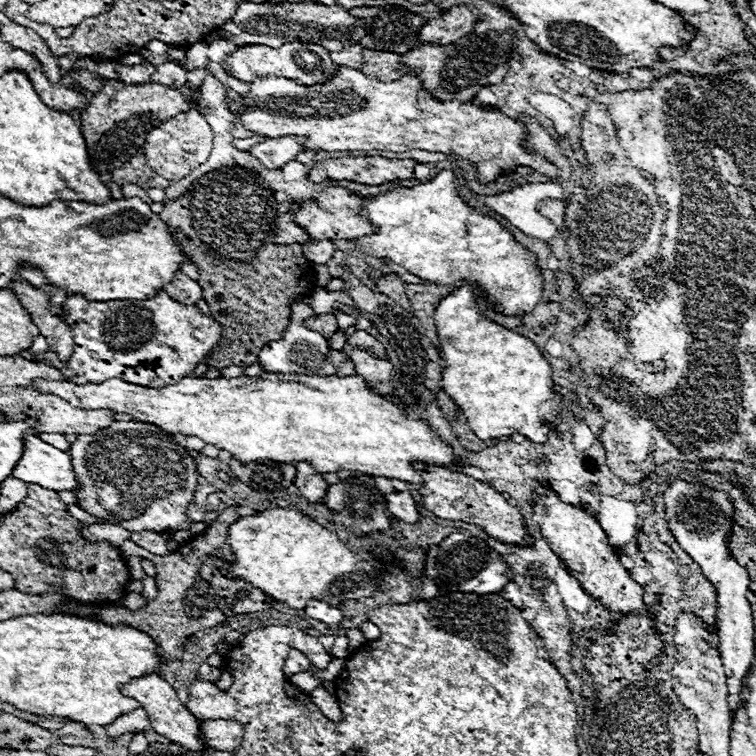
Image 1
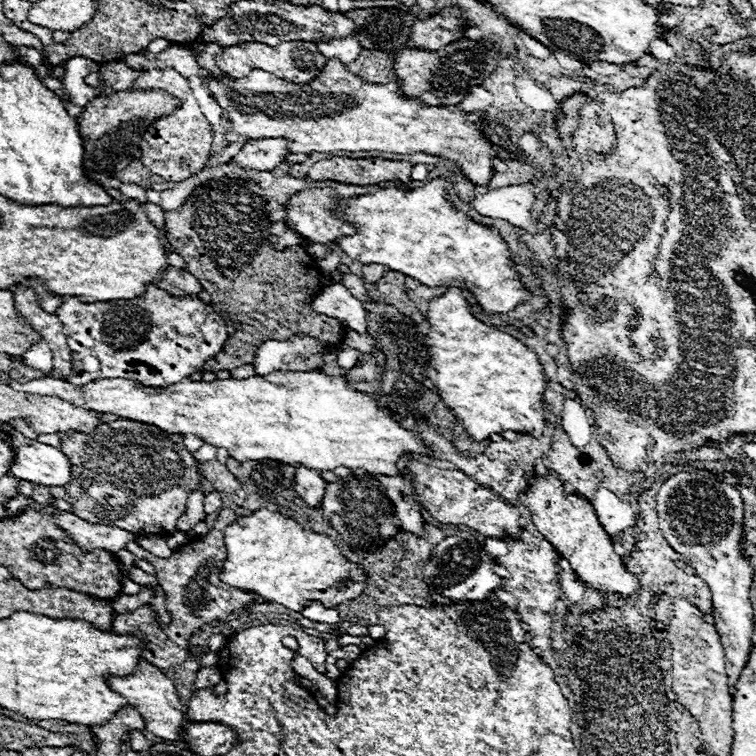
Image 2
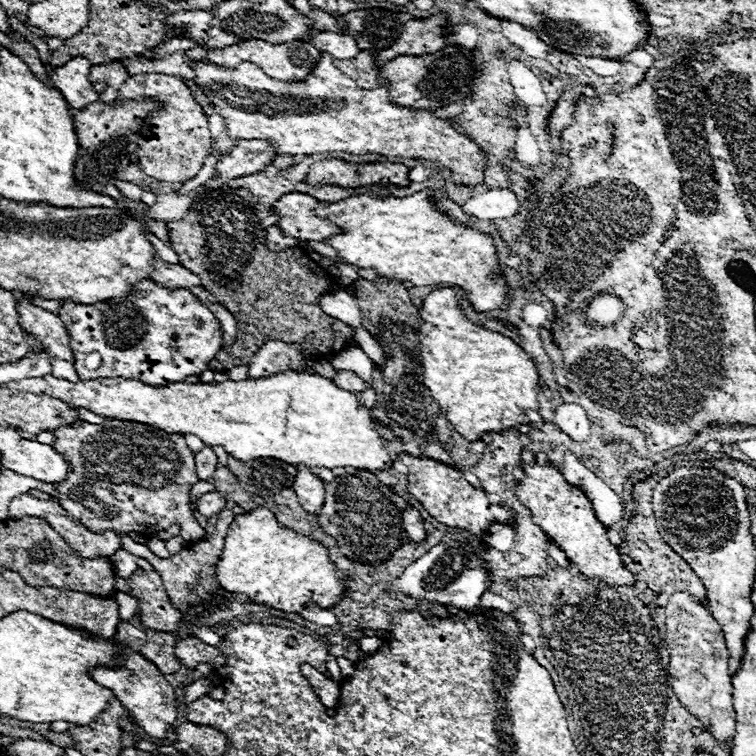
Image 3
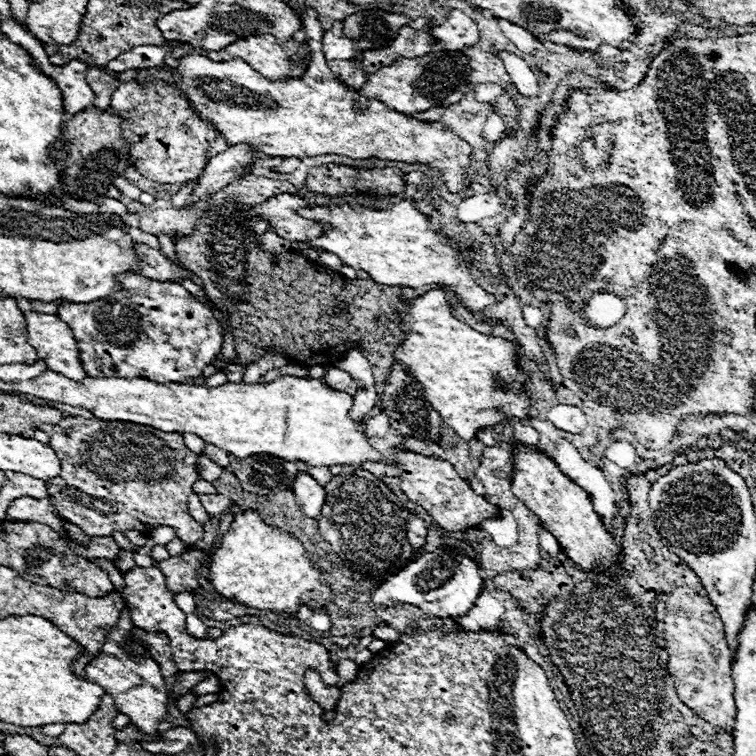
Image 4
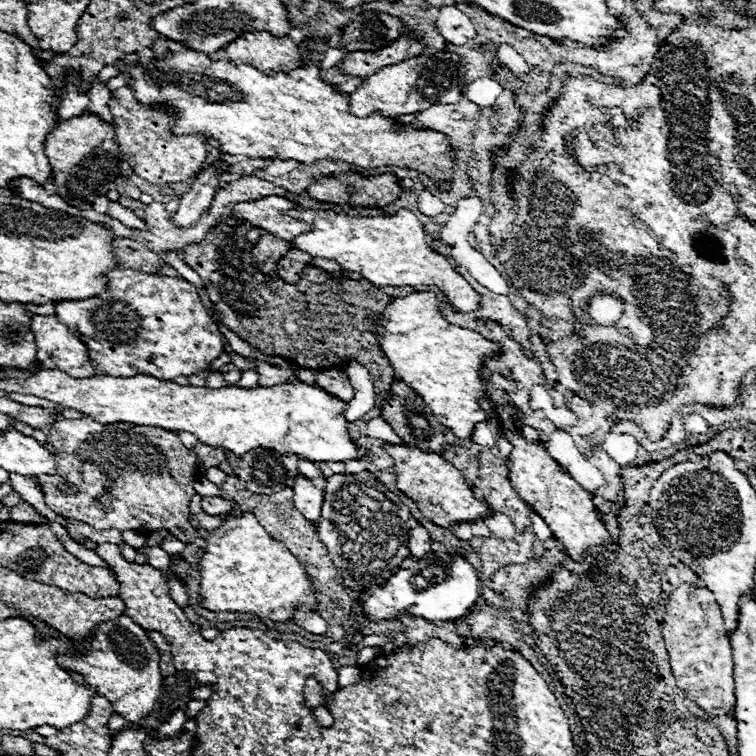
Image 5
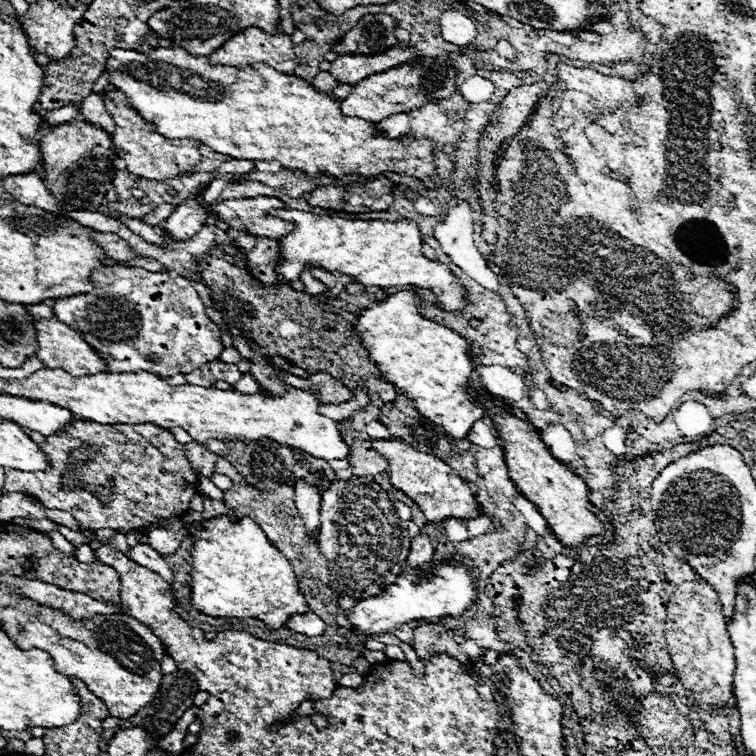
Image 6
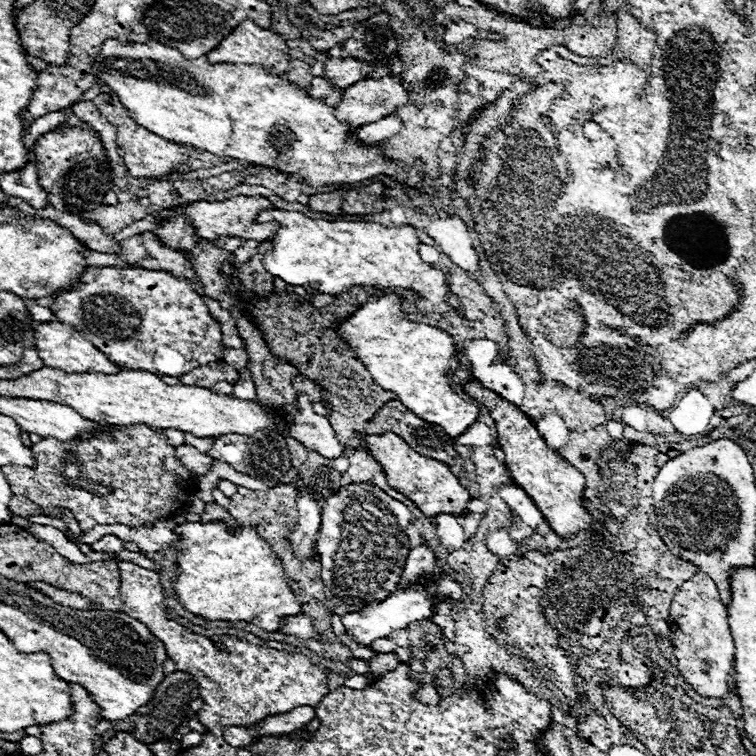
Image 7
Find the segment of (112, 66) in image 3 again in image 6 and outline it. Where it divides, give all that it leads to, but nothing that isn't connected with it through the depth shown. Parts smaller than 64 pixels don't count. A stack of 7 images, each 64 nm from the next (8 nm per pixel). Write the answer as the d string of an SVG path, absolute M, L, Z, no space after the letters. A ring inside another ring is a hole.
M104 92L86 96L86 98L82 100L80 114L82 114L82 118L84 118L84 120L88 120L88 122L92 122L92 124L96 124L96 126L104 128L106 132L114 134L116 126L114 126L114 120L110 118L110 114L106 112L106 106L104 106L102 96L104 96Z

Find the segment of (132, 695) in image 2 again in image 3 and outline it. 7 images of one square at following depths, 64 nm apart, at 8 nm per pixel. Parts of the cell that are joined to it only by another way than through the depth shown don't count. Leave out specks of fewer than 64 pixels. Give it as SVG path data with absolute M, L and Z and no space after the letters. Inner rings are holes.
M128 648L126 650L126 668L96 668L94 680L106 688L110 688L116 698L122 702L124 708L128 708L138 724L146 730L146 734L154 738L168 738L172 722L176 722L178 714L178 702L174 696L174 688L168 684L164 674L142 654Z

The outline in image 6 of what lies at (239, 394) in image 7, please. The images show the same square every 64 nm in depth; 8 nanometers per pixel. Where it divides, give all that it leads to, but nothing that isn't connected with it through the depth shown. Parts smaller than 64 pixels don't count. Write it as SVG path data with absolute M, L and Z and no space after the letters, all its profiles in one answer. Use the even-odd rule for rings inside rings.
M246 372L246 374L242 374L242 378L234 384L234 390L242 392L242 394L254 394L254 392L260 390L260 386L258 386L258 382L254 380L254 376L252 376L250 372Z

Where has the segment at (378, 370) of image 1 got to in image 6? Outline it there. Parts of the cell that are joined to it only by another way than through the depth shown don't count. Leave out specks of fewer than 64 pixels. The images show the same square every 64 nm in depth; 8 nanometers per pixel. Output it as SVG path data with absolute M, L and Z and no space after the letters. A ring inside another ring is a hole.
M324 372L312 374L312 378L308 378L308 380L296 378L296 388L310 388L310 390L318 392L322 396L322 400L332 402L332 404L346 402L352 398L352 392L340 380L336 380Z

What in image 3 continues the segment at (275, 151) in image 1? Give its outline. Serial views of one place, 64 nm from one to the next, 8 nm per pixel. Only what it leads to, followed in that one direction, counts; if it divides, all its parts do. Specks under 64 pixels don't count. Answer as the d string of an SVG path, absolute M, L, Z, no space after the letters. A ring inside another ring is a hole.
M240 142L228 156L218 162L216 174L222 174L226 178L256 174L270 166L274 156L276 154L270 150L270 142Z

